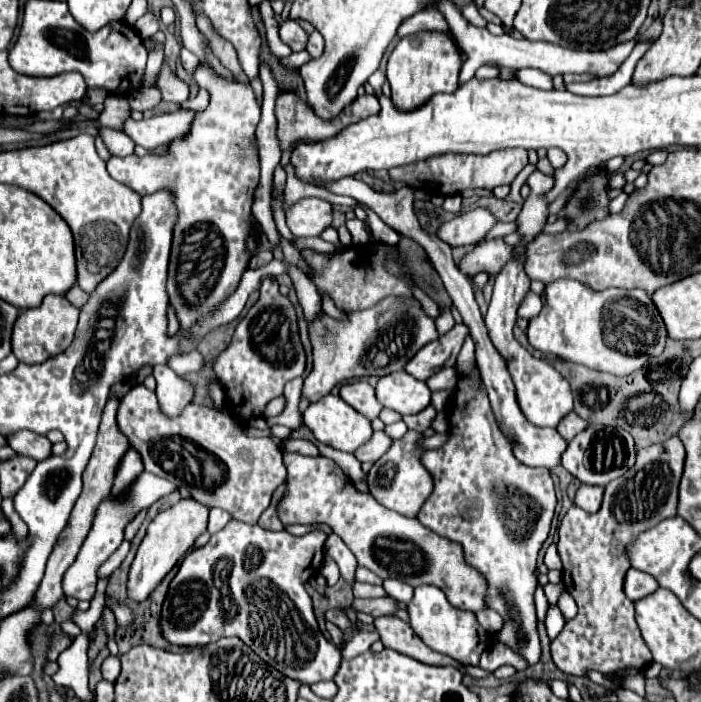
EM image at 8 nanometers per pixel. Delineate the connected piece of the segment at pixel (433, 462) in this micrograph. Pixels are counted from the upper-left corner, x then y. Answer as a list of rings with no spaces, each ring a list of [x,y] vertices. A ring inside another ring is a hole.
[[[480,374],[460,378],[456,386],[456,394],[448,404],[450,416],[450,440],[438,450],[426,450],[422,456],[422,464],[430,470],[434,478],[434,492],[424,502],[418,512],[418,520],[434,530],[436,534],[460,542],[464,546],[466,562],[478,568],[488,578],[488,604],[504,618],[504,628],[498,632],[498,642],[522,654],[530,666],[540,660],[540,640],[536,630],[536,612],[534,612],[534,590],[536,590],[536,558],[544,540],[550,532],[550,522],[556,508],[556,494],[550,472],[546,468],[532,468],[522,464],[514,452],[510,440],[498,428],[494,420],[494,412],[490,408],[486,390],[480,382]],[[520,494],[528,500],[528,530],[520,536],[518,532],[506,528],[506,508],[502,504],[502,496]]]

